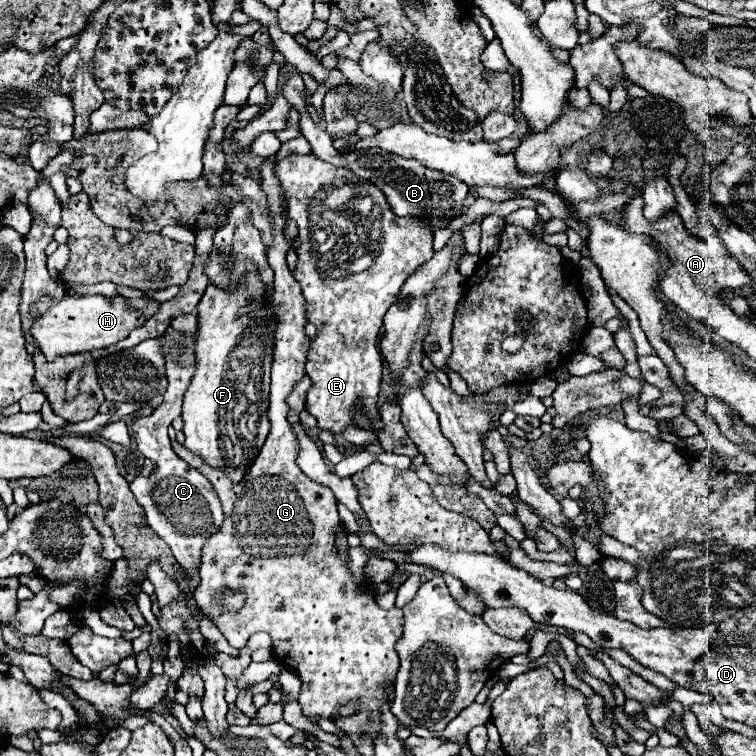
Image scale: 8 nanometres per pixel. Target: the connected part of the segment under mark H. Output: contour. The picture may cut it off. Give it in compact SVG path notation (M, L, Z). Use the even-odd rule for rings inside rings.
M65 296L61 302L53 302L51 298L41 298L37 304L35 324L31 326L31 334L37 340L41 352L47 360L57 356L77 354L77 352L93 352L99 348L107 348L119 340L125 340L131 330L143 326L147 322L141 310L131 308L123 296L105 298L105 296Z

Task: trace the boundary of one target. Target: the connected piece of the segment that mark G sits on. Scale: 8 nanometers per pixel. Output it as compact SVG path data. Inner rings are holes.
M271 156L263 160L259 170L261 188L269 202L269 222L273 226L273 244L265 248L267 262L275 270L271 308L277 322L271 406L267 410L271 432L249 472L237 484L221 470L205 466L205 462L189 454L183 444L173 444L173 452L211 482L225 514L221 530L203 546L199 568L201 584L195 590L195 600L233 648L243 648L255 632L271 634L275 660L301 678L299 704L307 718L331 718L343 704L357 700L359 710L371 712L367 734L375 740L379 708L389 700L383 682L393 680L399 670L395 644L401 638L403 612L399 608L379 608L367 588L357 588L347 566L347 534L341 528L337 500L327 486L307 478L295 462L299 444L287 422L289 406L285 400L295 382L305 376L309 338L303 330L307 322L305 300L285 260L291 250L291 240L285 236L287 200L275 176L275 168L277 160ZM221 586L233 590L243 586L247 600L239 612L221 612L215 600Z

